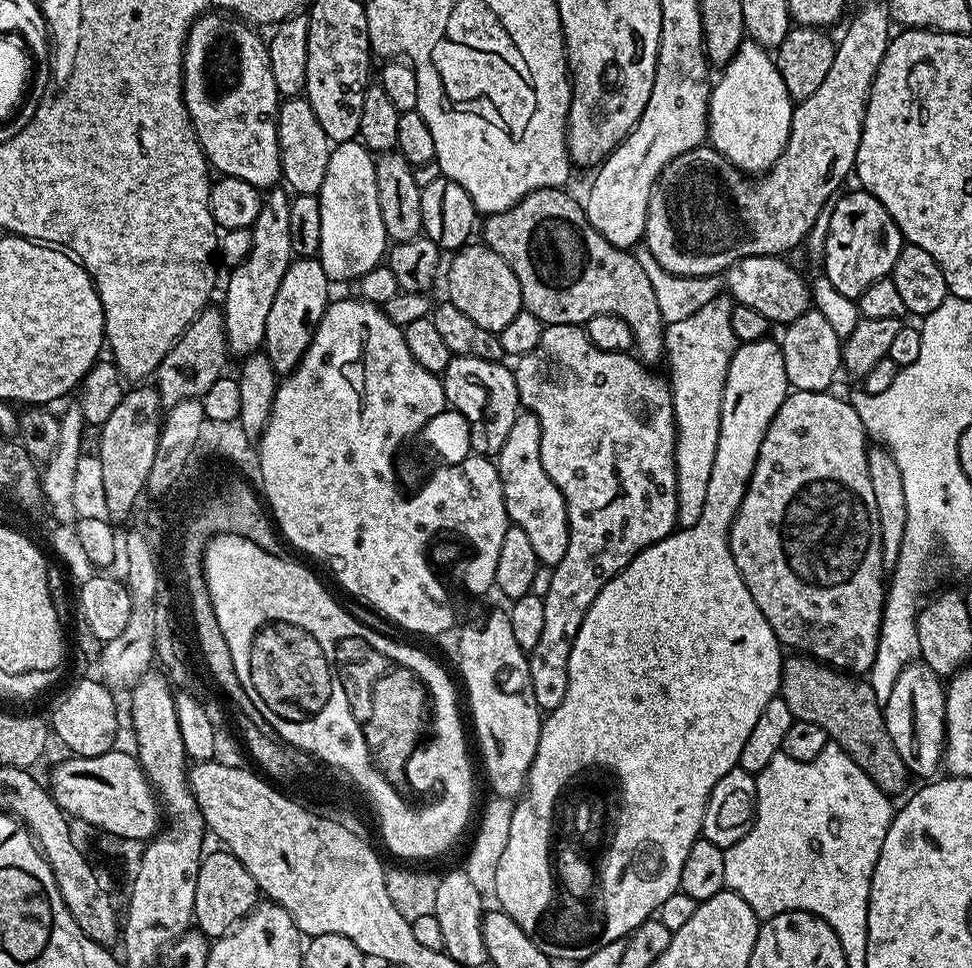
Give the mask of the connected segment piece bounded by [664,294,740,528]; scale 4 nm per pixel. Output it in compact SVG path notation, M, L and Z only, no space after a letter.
M724 294L711 299L690 317L665 325L664 350L670 364L672 408L676 420L676 521L680 528L697 524L709 486L718 444L721 402L730 358L740 343L730 324L733 301Z

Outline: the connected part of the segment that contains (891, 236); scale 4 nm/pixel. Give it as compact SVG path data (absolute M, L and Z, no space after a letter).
M863 190L855 191L845 191L827 213L828 233L824 236L822 275L830 280L838 293L856 302L866 289L874 286L874 282L891 277L894 262L898 262L898 254L906 241L900 227L878 198Z

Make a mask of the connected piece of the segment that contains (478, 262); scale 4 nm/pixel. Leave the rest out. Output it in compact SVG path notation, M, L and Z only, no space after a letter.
M469 242L453 256L456 257L448 264L447 299L458 306L462 314L478 322L478 326L500 333L513 320L514 314L524 308L522 290L518 278L514 278L514 270L510 270L508 263L483 242Z

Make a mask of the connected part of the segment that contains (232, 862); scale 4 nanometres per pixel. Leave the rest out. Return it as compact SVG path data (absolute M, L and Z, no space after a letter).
M224 848L201 857L195 888L193 921L197 929L211 939L219 939L236 926L259 903L260 891L253 875L242 862L234 858L232 852Z

